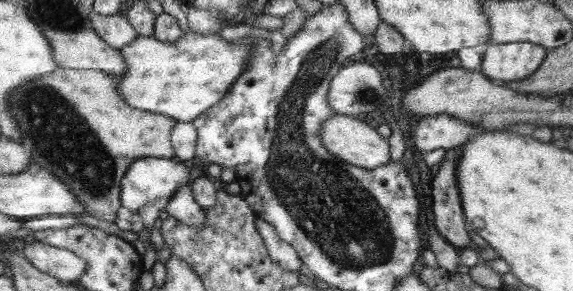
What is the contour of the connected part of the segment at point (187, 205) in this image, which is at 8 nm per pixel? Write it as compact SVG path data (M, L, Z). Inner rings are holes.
M187 183L181 185L181 188L177 188L177 192L173 192L173 196L171 196L164 211L171 218L175 218L177 222L191 226L191 228L201 226L205 220L203 209L195 203Z

